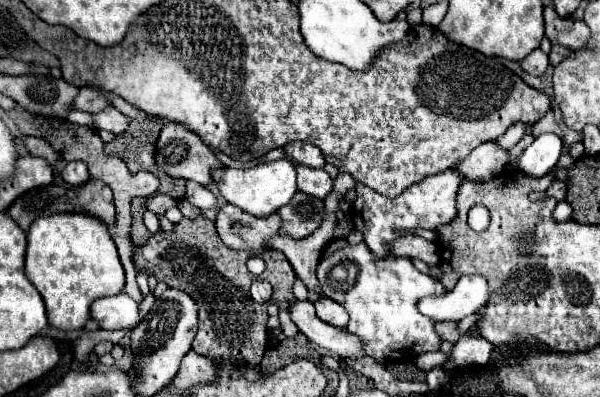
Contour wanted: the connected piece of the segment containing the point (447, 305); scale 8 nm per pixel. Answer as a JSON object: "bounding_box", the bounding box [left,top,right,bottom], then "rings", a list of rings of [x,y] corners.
{"bounding_box":[417,275,487,321],"rings":[[[463,275],[451,291],[439,297],[421,299],[417,309],[435,321],[461,321],[477,313],[487,299],[487,279],[481,275]]]}

